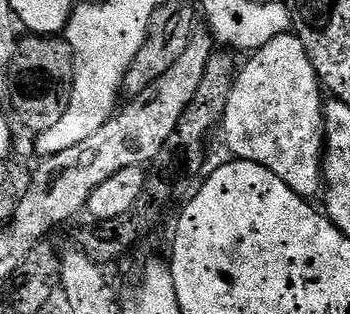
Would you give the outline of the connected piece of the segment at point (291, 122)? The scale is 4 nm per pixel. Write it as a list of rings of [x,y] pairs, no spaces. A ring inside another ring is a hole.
[[[286,33],[246,59],[233,80],[223,120],[230,156],[271,169],[296,195],[316,200],[323,191],[325,113],[323,88],[305,47],[296,35]]]

